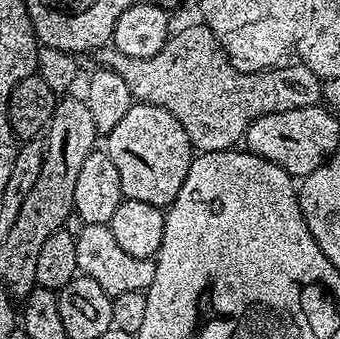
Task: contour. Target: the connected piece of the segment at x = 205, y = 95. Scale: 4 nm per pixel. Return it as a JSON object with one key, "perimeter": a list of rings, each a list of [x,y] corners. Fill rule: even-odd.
{"perimeter":[[[203,23],[188,25],[177,33],[175,30],[166,47],[158,55],[150,55],[150,59],[130,59],[130,55],[111,47],[95,50],[95,57],[97,66],[114,70],[129,85],[133,102],[170,111],[182,123],[182,131],[186,131],[196,153],[235,149],[262,115],[320,105],[322,101],[322,78],[314,75],[310,67],[284,63],[274,69],[244,73],[235,69],[218,39]]]}

